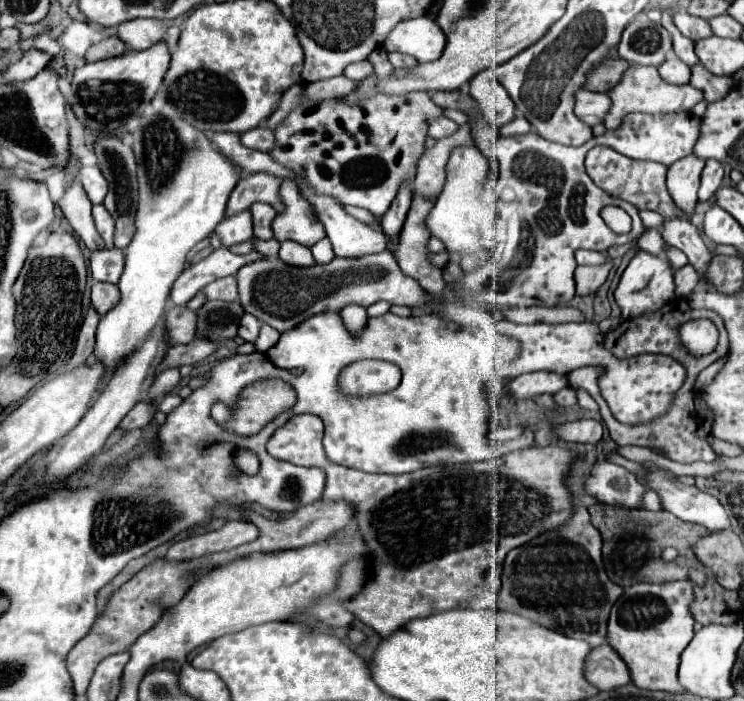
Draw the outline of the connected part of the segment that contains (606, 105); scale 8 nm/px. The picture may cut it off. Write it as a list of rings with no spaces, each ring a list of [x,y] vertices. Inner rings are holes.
[[[579,90],[575,94],[575,112],[577,112],[577,118],[581,118],[589,126],[603,124],[609,108],[611,108],[611,98],[607,94],[603,94],[603,92]]]

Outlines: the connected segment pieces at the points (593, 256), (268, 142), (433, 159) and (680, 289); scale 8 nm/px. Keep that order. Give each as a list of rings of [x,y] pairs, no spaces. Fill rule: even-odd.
[[[577,250],[575,252],[577,264],[589,264],[589,266],[599,266],[605,264],[605,254],[603,252],[593,252],[593,250]]]
[[[259,126],[259,128],[243,132],[241,142],[249,148],[255,148],[255,150],[261,150],[261,152],[271,152],[275,148],[275,134],[273,134],[271,128]]]
[[[463,124],[453,136],[441,138],[433,148],[425,150],[425,154],[419,160],[419,168],[415,176],[415,192],[421,192],[423,196],[429,196],[431,200],[435,200],[445,182],[445,164],[449,160],[451,150],[467,144],[475,144],[475,142],[473,142],[469,124]]]
[[[685,264],[675,272],[675,284],[677,284],[677,298],[689,298],[689,294],[697,288],[699,276],[691,264]]]

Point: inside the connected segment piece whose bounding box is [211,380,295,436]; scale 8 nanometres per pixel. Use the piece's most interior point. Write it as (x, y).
(260, 403)

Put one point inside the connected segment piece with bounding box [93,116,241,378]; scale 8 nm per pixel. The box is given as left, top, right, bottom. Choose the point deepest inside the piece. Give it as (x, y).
(184, 183)

